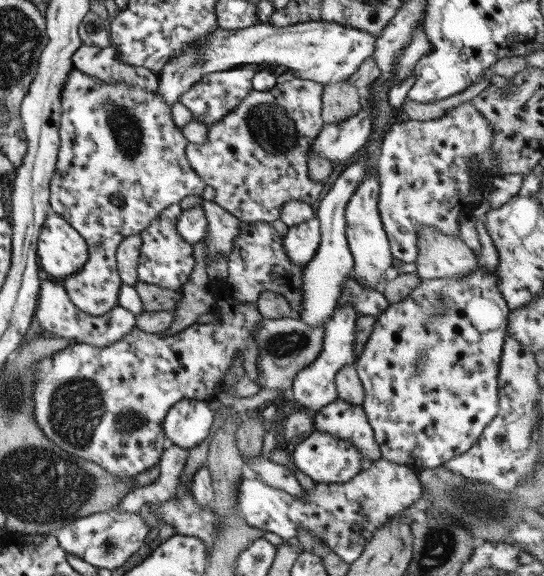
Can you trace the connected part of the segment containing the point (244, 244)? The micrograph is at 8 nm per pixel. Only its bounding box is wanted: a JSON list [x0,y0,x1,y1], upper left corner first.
[222,222,302,319]

